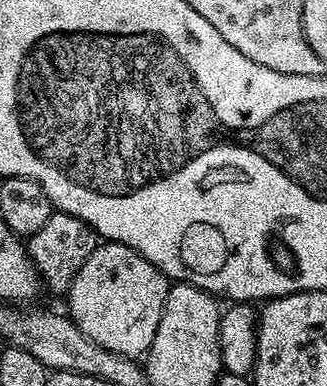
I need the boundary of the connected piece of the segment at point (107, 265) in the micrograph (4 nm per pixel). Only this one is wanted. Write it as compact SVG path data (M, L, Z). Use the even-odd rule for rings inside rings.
M103 241L81 265L73 285L65 292L66 310L89 341L97 341L101 349L138 360L153 345L168 288L167 276L145 261L141 253L120 243Z

